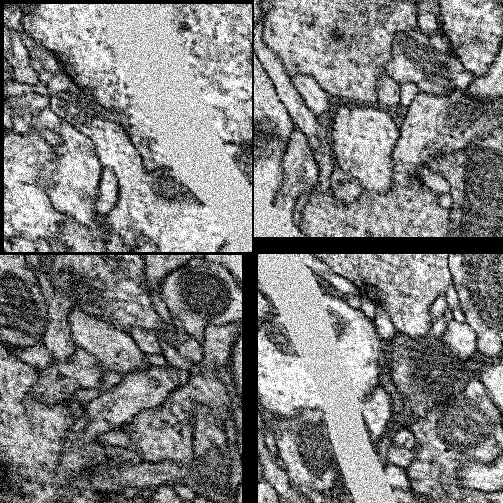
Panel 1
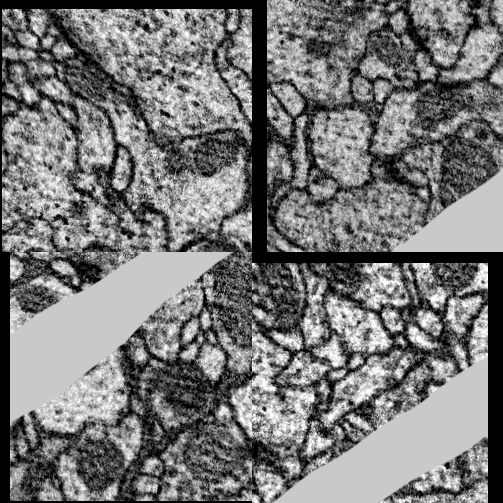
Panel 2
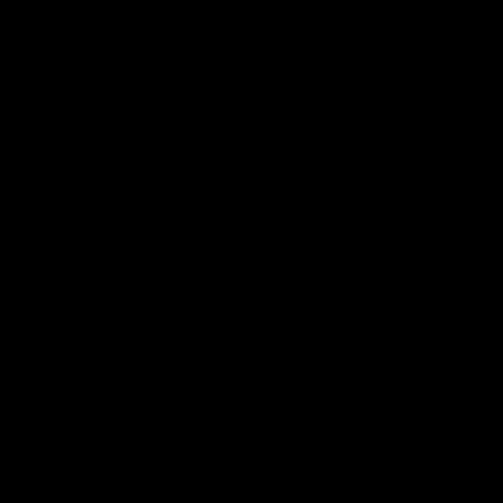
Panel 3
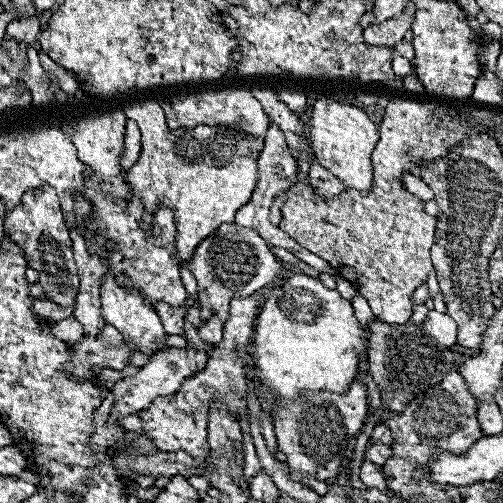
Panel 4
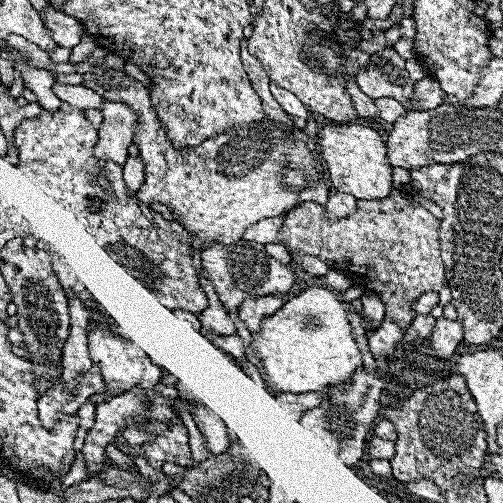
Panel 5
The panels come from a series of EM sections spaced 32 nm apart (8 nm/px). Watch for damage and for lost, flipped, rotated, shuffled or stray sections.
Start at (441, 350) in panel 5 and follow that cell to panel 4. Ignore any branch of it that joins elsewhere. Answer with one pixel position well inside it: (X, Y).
(442, 327)

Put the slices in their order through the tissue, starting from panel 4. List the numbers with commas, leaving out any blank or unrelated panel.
4, 1, 2, 5

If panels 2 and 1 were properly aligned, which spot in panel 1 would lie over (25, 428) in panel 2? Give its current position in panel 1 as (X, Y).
(234, 408)

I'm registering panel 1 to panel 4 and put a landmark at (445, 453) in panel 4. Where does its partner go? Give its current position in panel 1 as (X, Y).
(472, 461)

